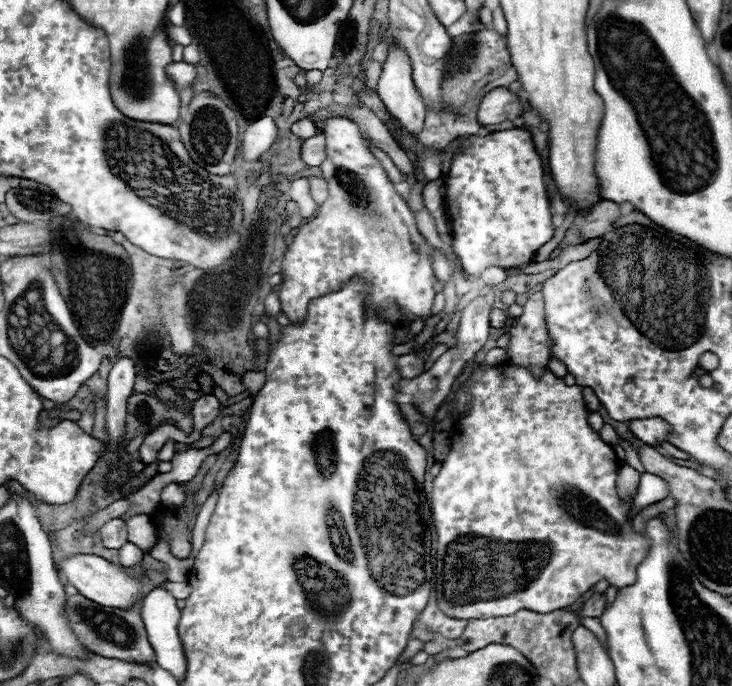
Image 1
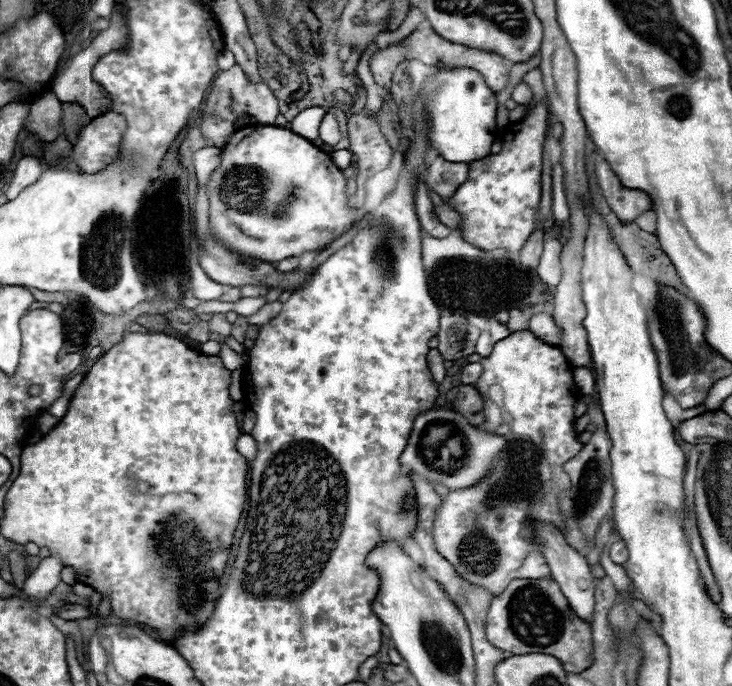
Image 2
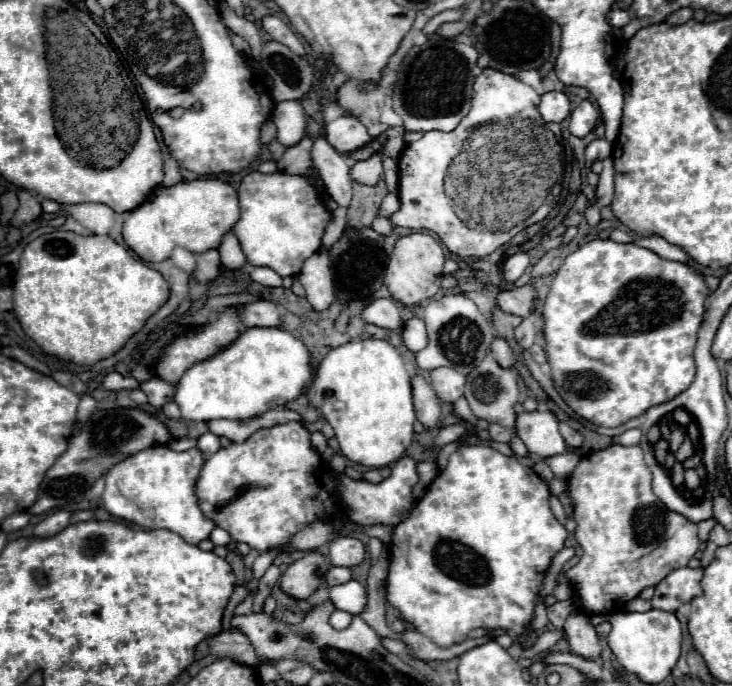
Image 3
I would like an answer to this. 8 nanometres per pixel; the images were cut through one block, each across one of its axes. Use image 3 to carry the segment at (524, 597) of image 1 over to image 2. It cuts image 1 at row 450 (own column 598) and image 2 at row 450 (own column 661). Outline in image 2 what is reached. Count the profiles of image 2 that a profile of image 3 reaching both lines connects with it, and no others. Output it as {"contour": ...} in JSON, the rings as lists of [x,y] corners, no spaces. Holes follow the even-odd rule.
{"contour":[[[522,330],[522,332],[514,332],[510,334],[510,338],[504,338],[500,342],[494,344],[490,356],[482,358],[480,360],[482,364],[482,376],[478,378],[478,382],[474,384],[474,388],[480,392],[482,400],[484,400],[484,422],[478,426],[482,432],[488,432],[488,434],[496,434],[496,436],[502,436],[506,438],[506,446],[504,450],[498,454],[498,458],[492,460],[492,466],[490,466],[490,472],[476,484],[476,486],[470,486],[470,488],[462,488],[462,490],[450,490],[448,496],[442,498],[442,504],[438,506],[436,510],[436,518],[434,518],[434,544],[436,544],[436,550],[454,566],[456,574],[460,578],[464,578],[466,582],[472,582],[474,586],[480,586],[480,588],[486,588],[492,596],[498,596],[506,590],[506,586],[516,580],[516,578],[548,578],[550,576],[550,568],[544,560],[542,554],[538,554],[538,546],[534,544],[534,528],[532,528],[532,520],[542,520],[542,522],[548,522],[548,524],[554,524],[558,530],[564,532],[564,518],[560,514],[560,508],[558,508],[558,498],[554,496],[554,468],[562,468],[564,462],[568,462],[570,458],[574,458],[580,450],[582,450],[582,444],[578,442],[576,438],[576,432],[574,432],[574,408],[576,408],[576,398],[578,398],[578,388],[574,384],[574,378],[572,378],[572,366],[570,362],[566,360],[566,356],[562,354],[560,348],[556,346],[548,346],[544,344],[542,340],[534,338],[534,334],[530,334],[528,330]]]}

